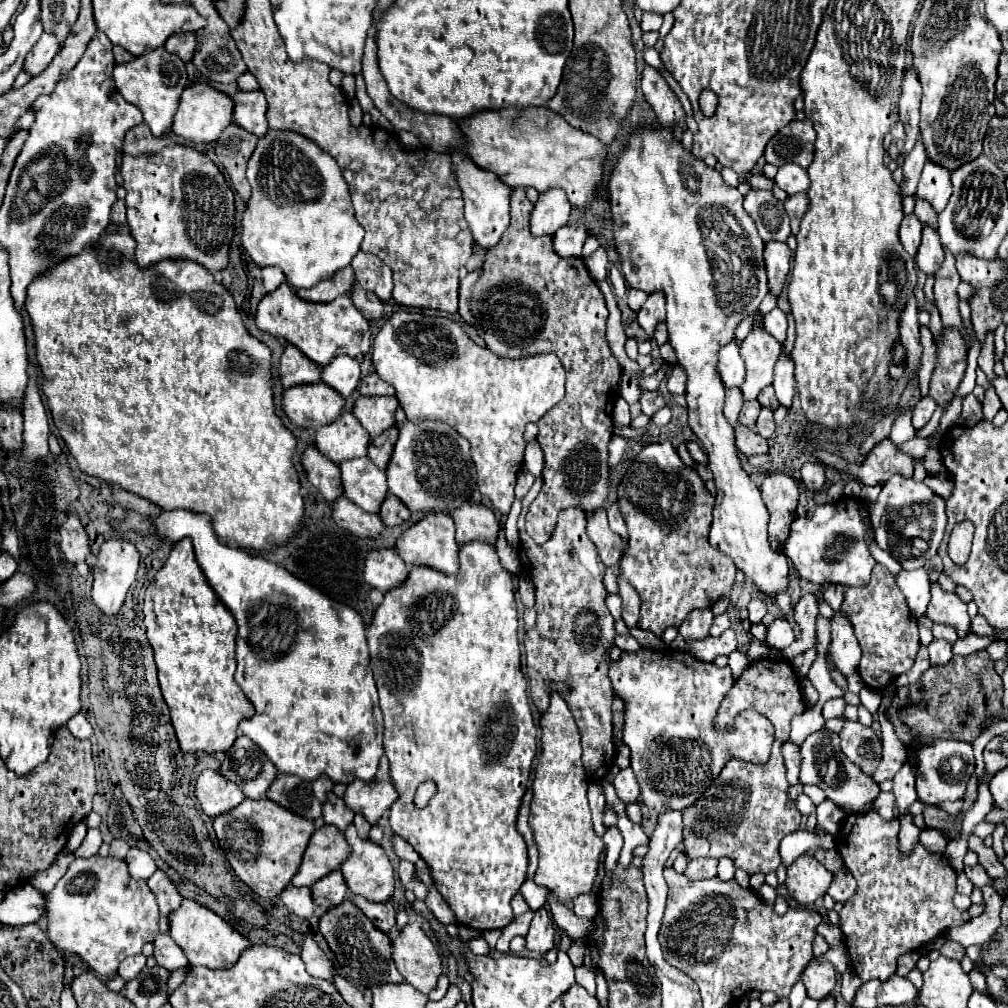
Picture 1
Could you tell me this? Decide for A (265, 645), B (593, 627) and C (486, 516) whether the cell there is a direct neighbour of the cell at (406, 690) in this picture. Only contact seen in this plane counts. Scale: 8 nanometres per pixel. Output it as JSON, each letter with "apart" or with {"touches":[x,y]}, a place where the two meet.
{"A":{"touches":[376,690]},"B":{"touches":[527,687]},"C":{"touches":[479,542]}}

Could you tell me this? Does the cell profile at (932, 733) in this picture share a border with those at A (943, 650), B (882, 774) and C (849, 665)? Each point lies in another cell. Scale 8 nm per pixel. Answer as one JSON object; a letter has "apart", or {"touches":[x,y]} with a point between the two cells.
{"A":{"touches":[942,664]},"B":{"touches":[893,726]},"C":"apart"}

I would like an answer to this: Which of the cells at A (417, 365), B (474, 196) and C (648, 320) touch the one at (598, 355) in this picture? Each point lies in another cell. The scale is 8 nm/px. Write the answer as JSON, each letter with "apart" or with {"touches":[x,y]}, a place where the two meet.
{"A":{"touches":[535,354]},"B":{"touches":[509,222]},"C":"apart"}

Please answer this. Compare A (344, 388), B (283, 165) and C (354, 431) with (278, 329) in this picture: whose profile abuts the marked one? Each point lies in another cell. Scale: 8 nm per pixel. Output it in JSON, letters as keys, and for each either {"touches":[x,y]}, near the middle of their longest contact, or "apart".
{"A":{"touches":[341,354]},"B":{"touches":[291,285]},"C":"apart"}

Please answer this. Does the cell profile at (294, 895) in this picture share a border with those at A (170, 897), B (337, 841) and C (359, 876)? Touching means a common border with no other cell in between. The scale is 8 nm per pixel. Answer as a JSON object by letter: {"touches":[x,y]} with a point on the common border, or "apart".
{"A":"apart","B":{"touches":[300,886]},"C":"apart"}

